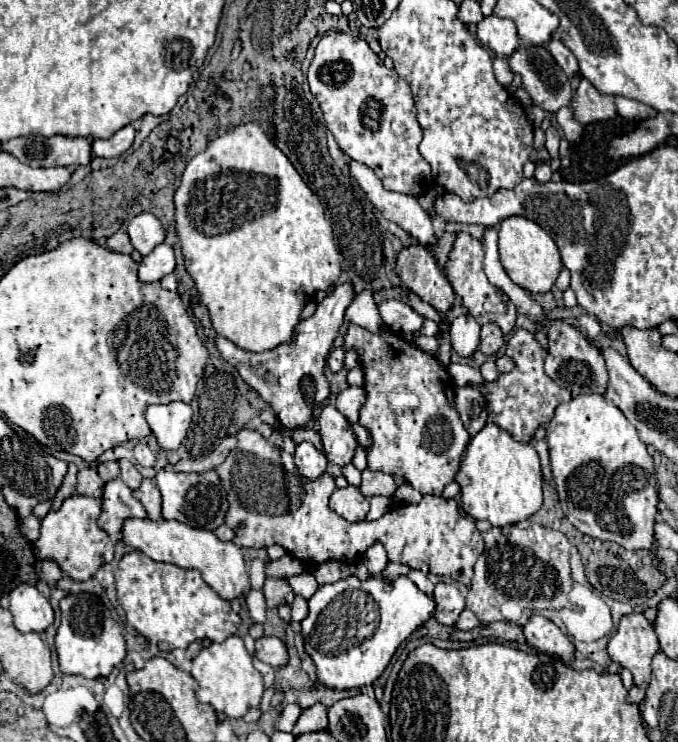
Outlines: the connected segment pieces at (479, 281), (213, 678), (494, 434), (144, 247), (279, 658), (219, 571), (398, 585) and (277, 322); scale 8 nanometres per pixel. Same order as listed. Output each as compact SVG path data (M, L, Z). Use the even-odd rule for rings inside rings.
M467 233L457 235L453 251L451 251L451 261L445 267L445 273L455 289L455 293L463 299L463 305L467 307L469 315L477 319L479 325L485 323L495 323L505 335L509 335L515 327L515 317L517 317L517 309L515 305L509 301L507 295L503 295L497 287L493 287L481 267L481 259L483 259L483 251L481 251L481 241L471 239Z
M233 635L223 643L211 643L207 649L203 649L193 659L191 675L199 683L197 699L211 705L217 713L223 713L229 719L241 719L249 709L259 709L265 683L261 673L253 667L253 657L245 649L241 637Z
M487 423L471 437L455 481L461 485L463 511L473 519L485 519L497 527L529 519L543 505L543 475L537 451L529 443L517 441L495 423Z
M151 213L135 215L127 227L127 233L129 233L133 247L141 255L149 255L159 243L165 241L165 229L159 223L159 219Z
M261 637L255 641L255 657L277 669L287 663L287 647L277 637Z
M127 519L123 523L123 541L139 551L143 551L153 561L173 563L183 569L201 571L205 583L215 589L225 601L241 599L251 591L251 579L247 573L247 563L243 559L241 547L231 541L221 541L213 531L185 527L177 521L149 521L149 519Z
M347 577L337 583L319 587L319 591L309 599L309 615L303 619L305 651L311 655L317 667L317 679L333 689L353 689L371 685L389 665L397 647L407 641L417 629L421 629L435 613L435 599L417 589L409 577L397 577L395 581L369 577L361 581L359 577Z
M241 123L241 125L233 127L225 135L213 139L203 153L195 155L187 163L183 177L181 177L181 185L175 191L175 223L177 223L177 235L181 241L181 251L185 257L187 273L195 281L195 287L201 295L201 305L205 305L209 309L213 329L217 331L217 335L233 341L239 349L263 353L263 351L271 351L271 349L279 347L281 343L289 343L291 335L293 335L293 327L301 321L303 305L315 295L315 291L329 289L339 279L339 271L341 271L339 257L341 255L335 245L331 221L325 217L325 209L323 209L319 197L309 189L309 185L301 179L301 175L293 167L293 163L287 159L287 155L265 135L265 131L257 123Z

